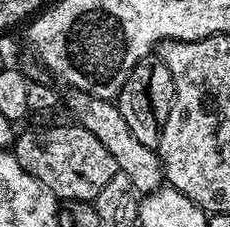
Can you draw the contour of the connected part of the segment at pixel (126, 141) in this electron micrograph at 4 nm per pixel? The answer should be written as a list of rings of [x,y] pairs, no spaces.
[[[70,91],[67,94],[67,106],[75,114],[76,123],[91,132],[93,136],[111,153],[117,164],[118,171],[130,177],[140,195],[161,188],[164,183],[164,170],[160,155],[150,146],[142,144],[131,133],[131,128],[124,123],[123,114],[116,103],[110,99],[93,97],[89,93]]]

